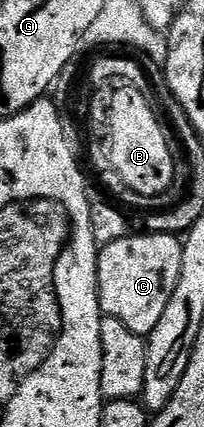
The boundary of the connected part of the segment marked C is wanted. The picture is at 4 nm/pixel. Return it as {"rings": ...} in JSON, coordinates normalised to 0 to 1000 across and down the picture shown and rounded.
{"rings":[[[642,548],[588,557],[588,567],[549,567],[544,571],[495,574],[480,593],[480,705],[500,719],[505,740],[544,740],[588,754],[608,754],[608,763],[627,763],[627,773],[647,773],[647,782],[701,792],[730,792],[745,773],[765,773],[765,754],[784,754],[784,742],[804,738],[804,724],[824,717],[824,698],[843,698],[843,679],[863,679],[863,660],[882,660],[882,595],[892,593],[892,562],[868,553],[809,553],[804,548]]]}

